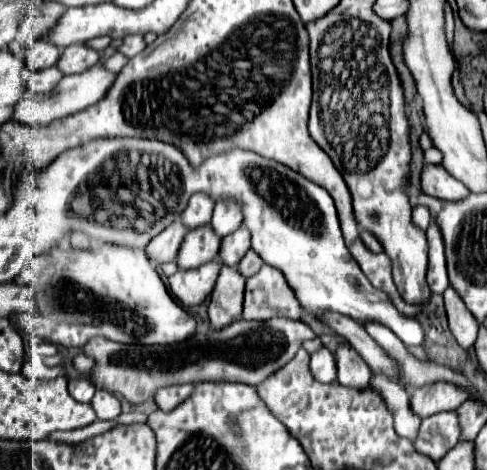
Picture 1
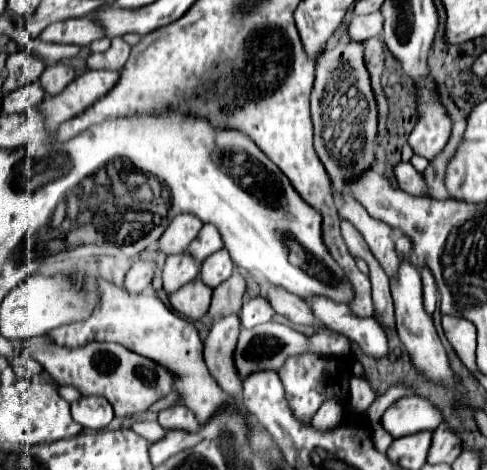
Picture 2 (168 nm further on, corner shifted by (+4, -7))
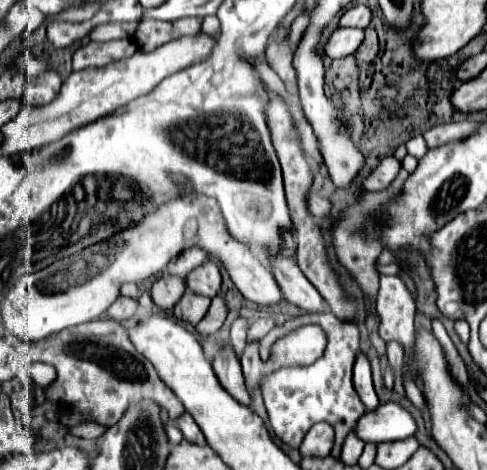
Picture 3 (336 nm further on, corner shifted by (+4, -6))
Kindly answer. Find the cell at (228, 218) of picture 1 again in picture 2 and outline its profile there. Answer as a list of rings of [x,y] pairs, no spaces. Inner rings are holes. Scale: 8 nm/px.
[[[205,224],[185,252],[189,252],[197,262],[203,262],[207,256],[215,254],[221,248],[223,248],[223,242],[217,228],[213,224]]]

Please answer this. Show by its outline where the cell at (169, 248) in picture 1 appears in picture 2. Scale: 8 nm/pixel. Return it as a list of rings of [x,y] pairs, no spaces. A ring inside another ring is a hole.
[[[137,260],[131,270],[127,272],[127,278],[125,278],[125,284],[123,288],[127,292],[143,292],[149,284],[151,284],[151,278],[153,278],[153,272],[155,272],[157,264],[153,260]]]

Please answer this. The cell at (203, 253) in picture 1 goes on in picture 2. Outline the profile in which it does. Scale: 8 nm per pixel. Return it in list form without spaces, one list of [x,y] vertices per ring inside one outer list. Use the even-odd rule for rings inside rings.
[[[189,254],[169,256],[163,266],[163,290],[171,294],[173,290],[185,286],[189,280],[195,280],[199,274],[199,262]]]

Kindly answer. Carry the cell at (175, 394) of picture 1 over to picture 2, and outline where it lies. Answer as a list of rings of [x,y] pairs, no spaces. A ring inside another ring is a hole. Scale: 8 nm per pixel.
[[[175,404],[175,406],[161,410],[159,412],[159,424],[165,430],[167,428],[183,428],[185,432],[197,432],[197,428],[199,428],[193,412],[187,410],[183,404]]]

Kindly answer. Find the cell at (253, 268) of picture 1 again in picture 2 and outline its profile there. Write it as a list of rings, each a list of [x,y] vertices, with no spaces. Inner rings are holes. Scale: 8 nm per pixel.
[[[233,272],[229,280],[225,280],[213,290],[213,300],[209,308],[211,318],[223,318],[229,314],[237,314],[243,304],[243,294],[245,294],[245,280],[239,272]]]

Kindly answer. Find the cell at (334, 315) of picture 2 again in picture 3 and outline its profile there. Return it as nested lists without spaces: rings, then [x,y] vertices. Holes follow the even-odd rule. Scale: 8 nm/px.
[[[285,235],[285,259],[277,259],[277,265],[271,263],[273,275],[285,295],[285,299],[309,313],[323,313],[325,311],[325,301],[319,291],[305,279],[293,257],[289,257],[289,249],[295,249],[297,245],[289,235]]]

